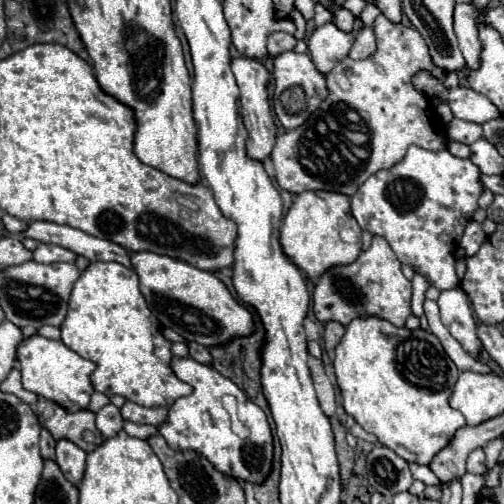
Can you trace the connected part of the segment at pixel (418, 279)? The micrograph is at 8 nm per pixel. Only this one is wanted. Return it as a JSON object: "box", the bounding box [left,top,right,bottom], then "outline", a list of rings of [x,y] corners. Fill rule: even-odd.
{"box":[412,274,430,316],"outline":[[[414,274],[412,278],[412,312],[416,316],[424,314],[424,300],[426,300],[426,290],[430,288],[430,282],[422,274]]]}

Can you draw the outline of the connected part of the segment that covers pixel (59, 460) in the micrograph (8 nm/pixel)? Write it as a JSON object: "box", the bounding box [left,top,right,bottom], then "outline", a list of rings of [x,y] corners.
{"box":[56,440,86,484],"outline":[[[58,440],[56,442],[56,464],[60,466],[60,470],[72,484],[80,484],[84,466],[86,466],[86,452],[70,440]]]}

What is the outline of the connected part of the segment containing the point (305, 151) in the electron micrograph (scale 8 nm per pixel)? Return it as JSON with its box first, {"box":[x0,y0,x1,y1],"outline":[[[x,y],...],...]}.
{"box":[272,16,448,198],"outline":[[[378,16],[374,34],[378,36],[376,52],[364,60],[340,60],[326,76],[328,98],[320,108],[302,126],[276,138],[272,162],[282,190],[292,194],[328,190],[350,198],[368,176],[398,164],[410,146],[416,144],[432,152],[446,148],[448,140],[442,120],[426,96],[414,90],[410,82],[412,74],[420,70],[430,70],[440,80],[446,78],[446,72],[432,64],[428,46],[414,28]]]}

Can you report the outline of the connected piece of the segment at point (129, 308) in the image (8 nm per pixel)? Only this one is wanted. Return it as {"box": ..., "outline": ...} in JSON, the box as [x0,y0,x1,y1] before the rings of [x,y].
{"box":[60,262,192,406],"outline":[[[92,262],[76,280],[70,300],[68,300],[68,314],[60,326],[62,342],[96,364],[96,370],[90,376],[90,382],[96,392],[106,396],[120,394],[130,402],[142,406],[172,406],[178,398],[188,396],[192,386],[178,380],[170,368],[172,352],[170,342],[160,332],[160,322],[152,316],[146,306],[144,296],[138,290],[138,276],[134,270],[118,264],[118,262]]]}

